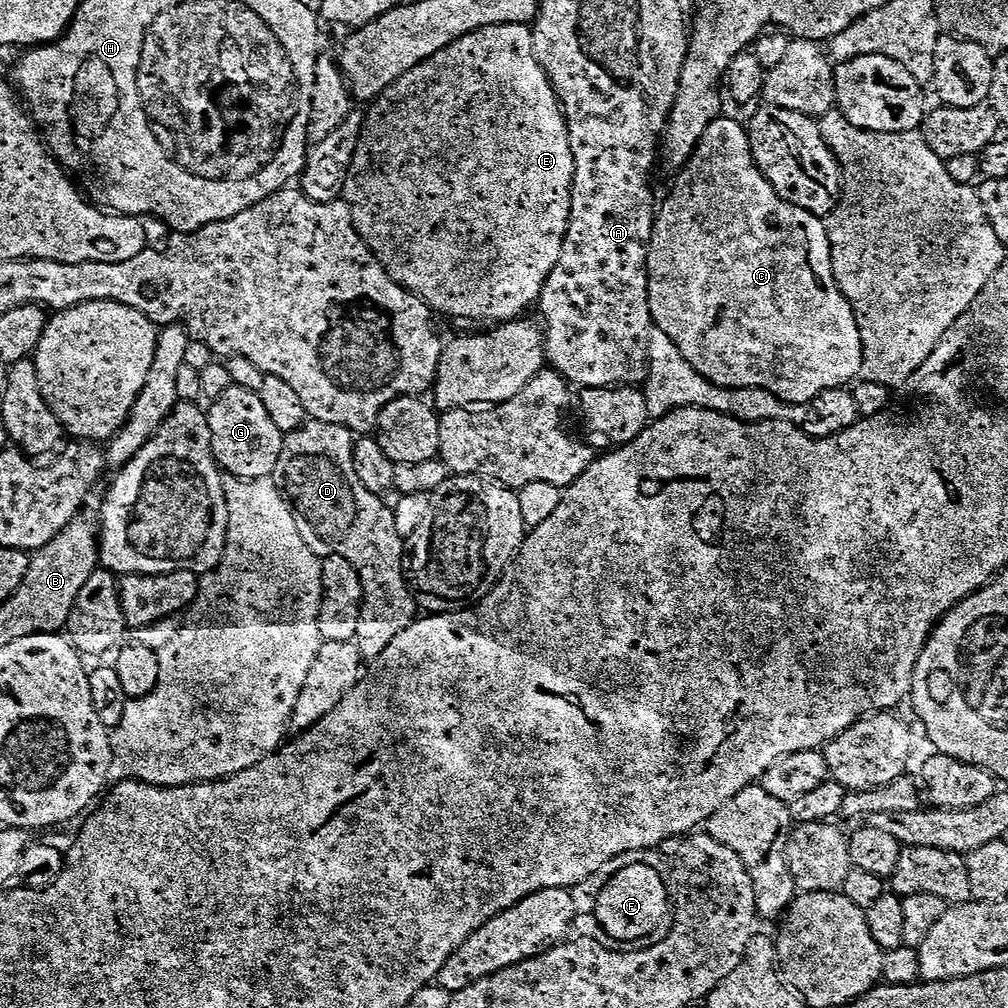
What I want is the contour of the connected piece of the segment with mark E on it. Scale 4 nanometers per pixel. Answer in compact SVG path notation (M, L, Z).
M527 24L490 26L480 28L474 34L466 34L466 38L458 38L458 42L446 46L398 78L398 82L389 86L371 108L366 116L360 145L354 154L354 162L348 171L348 179L342 189L360 237L380 259L385 270L405 290L420 297L433 313L440 315L441 312L444 316L462 320L490 320L492 324L521 317L524 310L539 301L542 286L558 262L561 242L569 224L569 210L572 208L574 174L573 151L570 150L564 111L560 109L560 97L532 52L531 27Z

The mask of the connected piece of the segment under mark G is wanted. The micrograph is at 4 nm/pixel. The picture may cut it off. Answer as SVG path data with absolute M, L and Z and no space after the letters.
M235 386L226 390L226 394L211 405L208 425L212 435L212 454L217 465L227 475L228 472L232 475L229 477L240 482L255 482L271 477L274 466L278 466L278 454L282 454L285 433L274 426L259 394Z

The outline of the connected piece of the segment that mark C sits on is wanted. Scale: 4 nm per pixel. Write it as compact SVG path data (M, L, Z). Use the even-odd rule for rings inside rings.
M717 118L708 125L708 129L704 131L703 138L700 139L699 145L692 154L692 159L679 169L680 177L676 180L676 185L672 188L672 193L664 200L664 205L659 205L656 213L656 222L652 226L652 241L648 244L648 301L650 302L650 314L652 315L652 323L662 334L666 334L670 338L670 342L674 342L674 346L678 346L678 350L682 354L682 358L686 358L686 362L690 362L692 369L700 376L704 376L712 384L718 385L720 388L755 388L761 393L776 396L780 400L787 400L789 404L808 403L818 397L826 390L834 390L835 388L843 388L851 385L853 381L860 376L860 366L862 364L862 338L858 330L858 322L856 316L852 313L852 307L847 298L842 294L842 290L836 285L836 279L832 273L832 247L828 241L828 230L825 221L819 216L810 214L806 210L802 210L798 206L794 206L790 202L786 202L782 198L778 198L778 194L770 186L770 182L766 182L766 178L758 170L758 166L752 157L750 150L750 142L748 141L748 133L743 123L739 124L736 120L724 120L725 118Z

